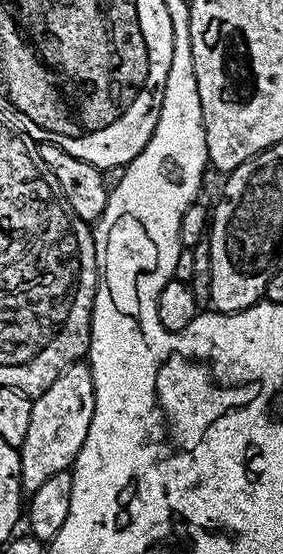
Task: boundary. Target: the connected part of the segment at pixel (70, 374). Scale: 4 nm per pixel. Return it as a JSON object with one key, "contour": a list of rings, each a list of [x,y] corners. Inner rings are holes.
{"contour":[[[76,363],[59,376],[40,397],[31,402],[29,432],[19,451],[21,459],[21,483],[24,494],[30,495],[42,487],[53,475],[68,472],[74,466],[77,455],[89,435],[89,423],[93,423],[95,388],[90,364]]]}

